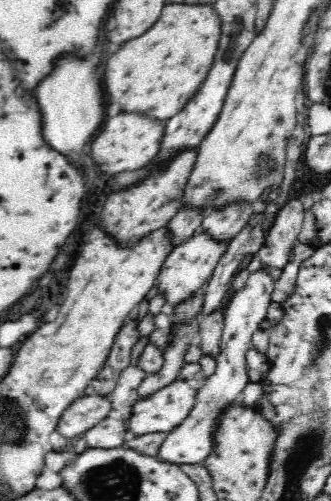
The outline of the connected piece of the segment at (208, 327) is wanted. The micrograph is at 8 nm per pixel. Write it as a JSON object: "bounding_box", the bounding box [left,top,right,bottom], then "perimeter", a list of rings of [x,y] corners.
{"bounding_box":[197,290,234,357],"perimeter":[[[234,290],[227,293],[227,298],[221,302],[221,306],[217,310],[213,310],[207,316],[202,315],[199,317],[199,334],[197,334],[197,341],[204,354],[207,356],[218,357],[219,344],[221,344],[222,330],[224,327],[224,312],[223,308],[227,306]]]}

